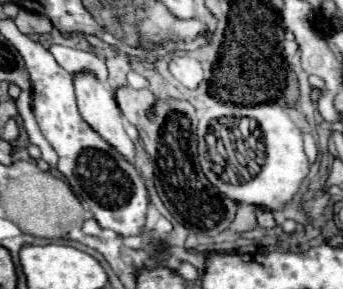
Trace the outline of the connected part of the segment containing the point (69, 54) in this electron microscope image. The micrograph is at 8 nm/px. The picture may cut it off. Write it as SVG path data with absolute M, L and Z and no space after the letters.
M49 46L49 52L57 60L57 64L69 74L75 76L77 72L93 72L97 80L101 80L103 84L107 82L107 66L103 58L99 58L97 54L83 52L77 48L67 48L67 46Z

